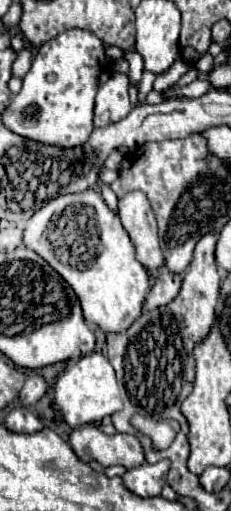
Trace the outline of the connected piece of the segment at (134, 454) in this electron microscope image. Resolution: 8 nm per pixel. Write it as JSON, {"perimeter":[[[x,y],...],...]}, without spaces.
{"perimeter":[[[83,425],[71,433],[69,443],[79,459],[83,459],[85,453],[103,467],[123,465],[131,469],[145,463],[145,451],[141,441],[129,433],[105,435],[95,425]]]}

